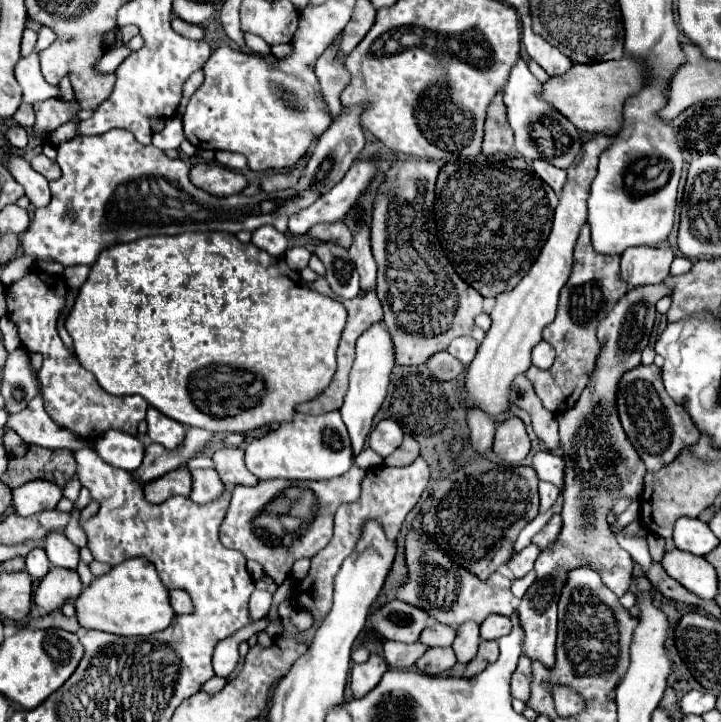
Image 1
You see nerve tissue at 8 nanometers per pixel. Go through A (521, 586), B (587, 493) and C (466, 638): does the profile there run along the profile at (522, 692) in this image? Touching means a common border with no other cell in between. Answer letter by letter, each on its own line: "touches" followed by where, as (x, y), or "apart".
A: apart
B: touches (527, 655)
C: apart

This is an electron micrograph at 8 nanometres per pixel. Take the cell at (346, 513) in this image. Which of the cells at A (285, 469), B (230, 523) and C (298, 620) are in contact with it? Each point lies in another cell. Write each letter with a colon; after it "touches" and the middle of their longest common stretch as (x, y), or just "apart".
A: apart
B: touches (335, 513)
C: touches (306, 611)

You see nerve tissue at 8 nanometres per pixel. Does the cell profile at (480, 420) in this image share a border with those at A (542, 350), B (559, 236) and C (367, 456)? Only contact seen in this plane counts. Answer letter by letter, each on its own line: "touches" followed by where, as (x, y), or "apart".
A: apart
B: touches (481, 410)
C: apart

